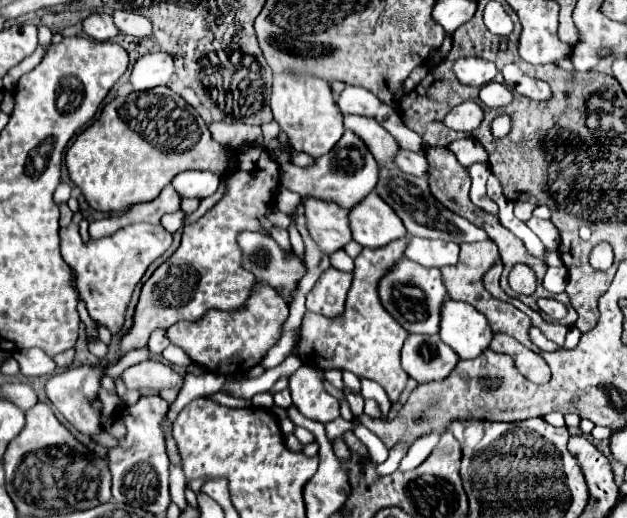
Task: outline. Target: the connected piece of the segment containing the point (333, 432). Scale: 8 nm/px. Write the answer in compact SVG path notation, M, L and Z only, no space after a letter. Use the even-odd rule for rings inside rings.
M336 418L334 422L326 424L326 434L328 434L328 440L342 438L342 434L344 434L348 428L352 428L352 424L350 424L350 422L346 422L346 420L342 420L342 418Z

